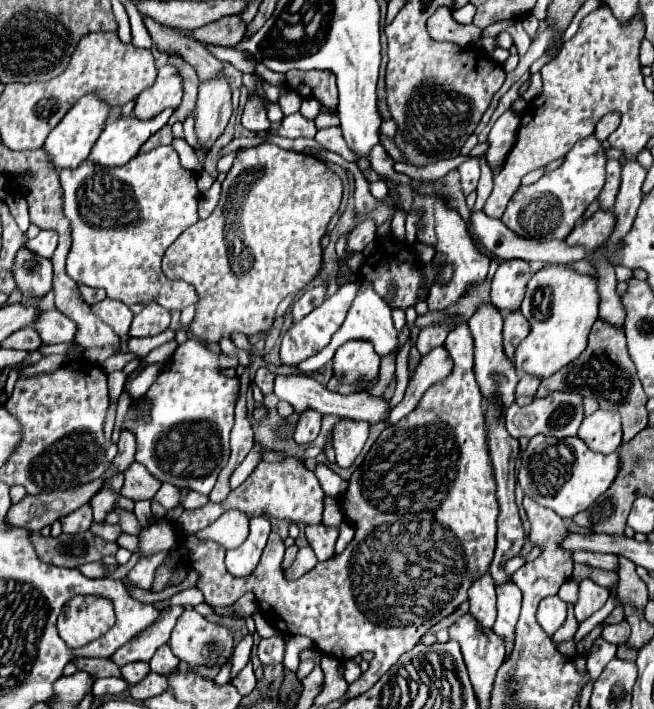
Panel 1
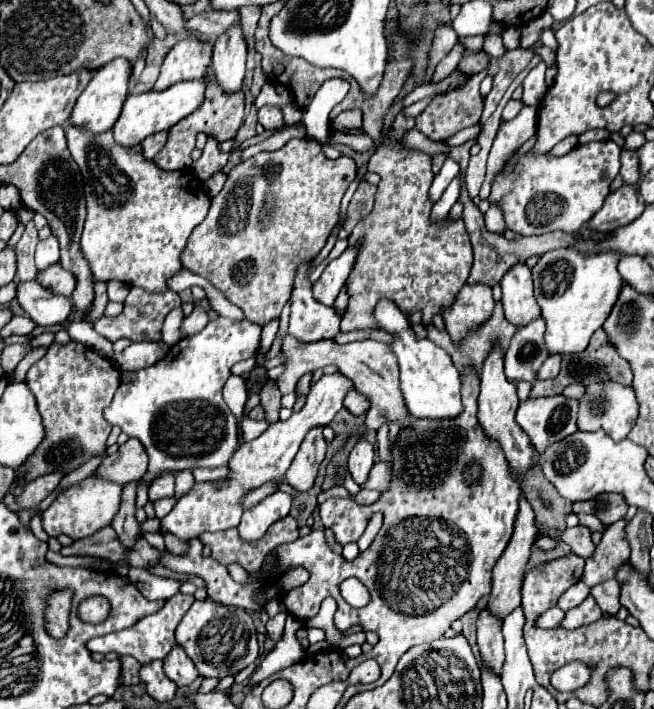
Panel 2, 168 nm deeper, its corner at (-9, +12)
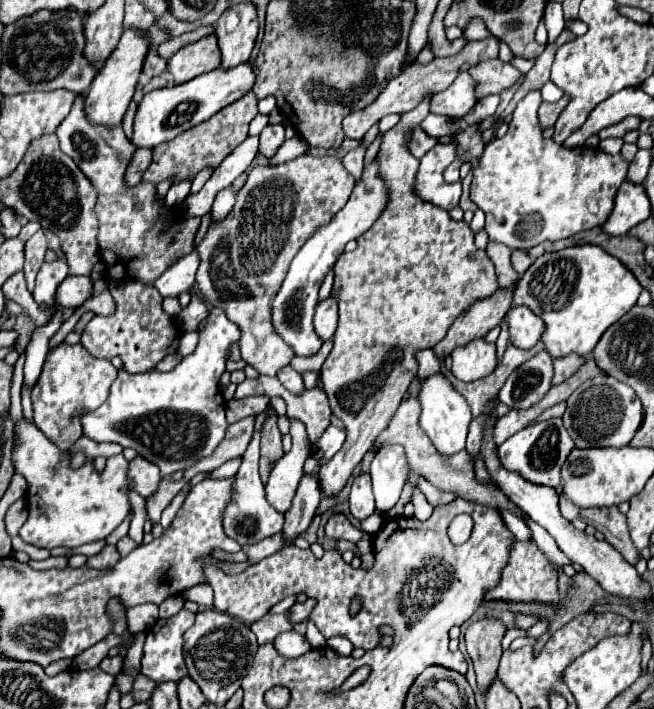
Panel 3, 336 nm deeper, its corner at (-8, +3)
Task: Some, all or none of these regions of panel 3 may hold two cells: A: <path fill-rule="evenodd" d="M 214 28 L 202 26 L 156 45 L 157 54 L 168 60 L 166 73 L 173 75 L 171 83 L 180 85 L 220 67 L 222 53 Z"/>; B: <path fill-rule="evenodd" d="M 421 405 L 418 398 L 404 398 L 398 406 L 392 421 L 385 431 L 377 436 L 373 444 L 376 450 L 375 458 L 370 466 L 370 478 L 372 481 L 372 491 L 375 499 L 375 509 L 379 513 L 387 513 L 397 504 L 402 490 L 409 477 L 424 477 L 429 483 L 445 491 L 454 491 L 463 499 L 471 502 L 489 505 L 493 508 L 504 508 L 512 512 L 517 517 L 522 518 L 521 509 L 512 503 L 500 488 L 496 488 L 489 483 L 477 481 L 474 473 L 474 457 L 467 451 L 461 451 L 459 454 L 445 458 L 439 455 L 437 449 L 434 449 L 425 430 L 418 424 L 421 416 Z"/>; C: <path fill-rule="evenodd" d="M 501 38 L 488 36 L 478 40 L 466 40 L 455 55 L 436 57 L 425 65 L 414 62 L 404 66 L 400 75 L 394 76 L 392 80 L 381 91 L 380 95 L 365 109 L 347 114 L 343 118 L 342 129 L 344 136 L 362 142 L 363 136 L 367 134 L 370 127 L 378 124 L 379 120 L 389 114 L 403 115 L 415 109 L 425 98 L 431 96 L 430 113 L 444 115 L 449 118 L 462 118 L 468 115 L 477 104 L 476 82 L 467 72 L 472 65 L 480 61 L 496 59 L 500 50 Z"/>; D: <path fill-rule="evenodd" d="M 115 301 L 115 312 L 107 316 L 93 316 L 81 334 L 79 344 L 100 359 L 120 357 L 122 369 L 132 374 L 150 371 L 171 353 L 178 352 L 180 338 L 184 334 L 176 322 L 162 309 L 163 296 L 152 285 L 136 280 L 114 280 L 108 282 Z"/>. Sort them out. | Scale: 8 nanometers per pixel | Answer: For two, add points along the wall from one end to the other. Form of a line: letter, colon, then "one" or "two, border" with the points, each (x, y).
A: two, border (213, 32), (184, 44), (168, 60)
B: two, border (376, 450), (385, 445), (398, 443), (404, 449), (409, 466)
C: two, border (466, 71), (462, 71), (443, 90), (431, 96)
D: one

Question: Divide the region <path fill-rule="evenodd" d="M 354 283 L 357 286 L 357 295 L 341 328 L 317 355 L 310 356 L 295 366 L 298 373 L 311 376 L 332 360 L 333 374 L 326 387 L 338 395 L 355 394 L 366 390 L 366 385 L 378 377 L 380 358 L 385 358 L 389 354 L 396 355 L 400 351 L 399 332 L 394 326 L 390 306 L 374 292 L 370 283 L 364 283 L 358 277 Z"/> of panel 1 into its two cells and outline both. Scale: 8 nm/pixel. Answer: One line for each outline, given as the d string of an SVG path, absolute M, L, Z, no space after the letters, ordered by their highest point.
M355 278L354 281L357 286L357 295L353 300L349 313L345 317L345 321L338 332L332 336L329 344L320 350L317 355L310 356L306 360L302 360L295 366L298 373L302 375L313 375L317 373L320 368L323 368L331 362L335 352L342 344L349 342L349 340L365 340L366 343L373 345L374 351L380 358L385 358L389 354L397 354L399 350L399 332L396 330L392 320L392 309L385 301L374 292L374 288L370 287L370 283L364 283L362 279Z
M365 340L345 342L336 350L332 361L333 374L326 387L338 395L362 392L378 377L380 357Z

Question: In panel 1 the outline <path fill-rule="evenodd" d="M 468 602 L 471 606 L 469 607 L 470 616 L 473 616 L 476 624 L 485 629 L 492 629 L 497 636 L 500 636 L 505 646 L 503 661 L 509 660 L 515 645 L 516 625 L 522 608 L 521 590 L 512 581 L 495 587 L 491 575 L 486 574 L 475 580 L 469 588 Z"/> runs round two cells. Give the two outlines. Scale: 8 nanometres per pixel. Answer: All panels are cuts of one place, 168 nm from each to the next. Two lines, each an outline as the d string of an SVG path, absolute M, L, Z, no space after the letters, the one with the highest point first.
M483 575L469 588L470 616L478 626L492 629L497 619L496 587L491 575Z
M514 582L496 587L497 619L492 631L500 636L505 650L503 661L509 660L515 645L516 625L522 608L522 593Z

